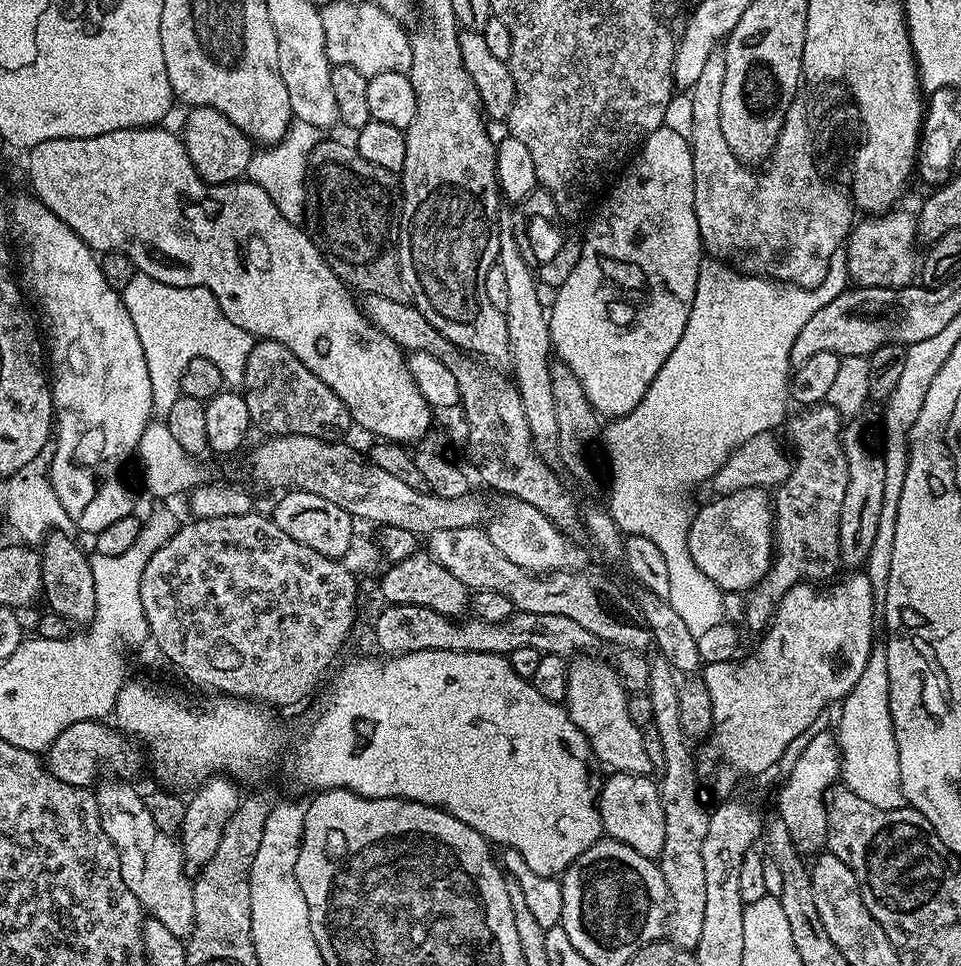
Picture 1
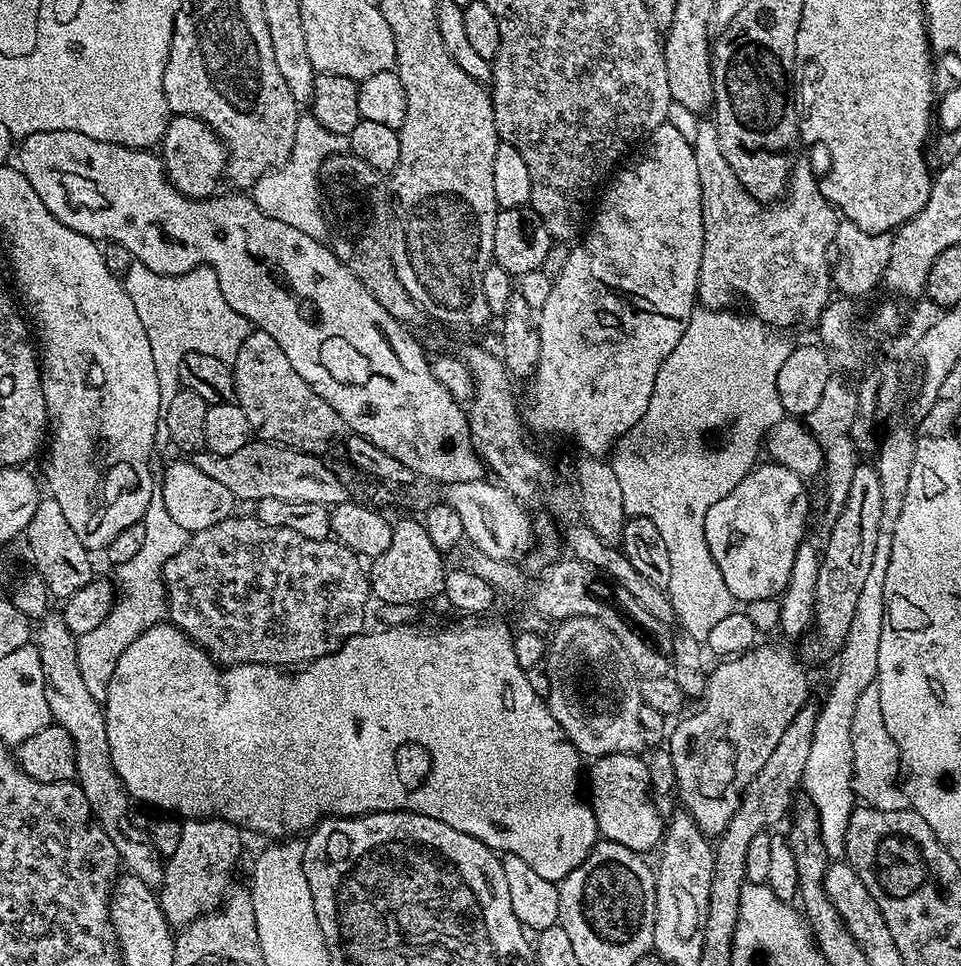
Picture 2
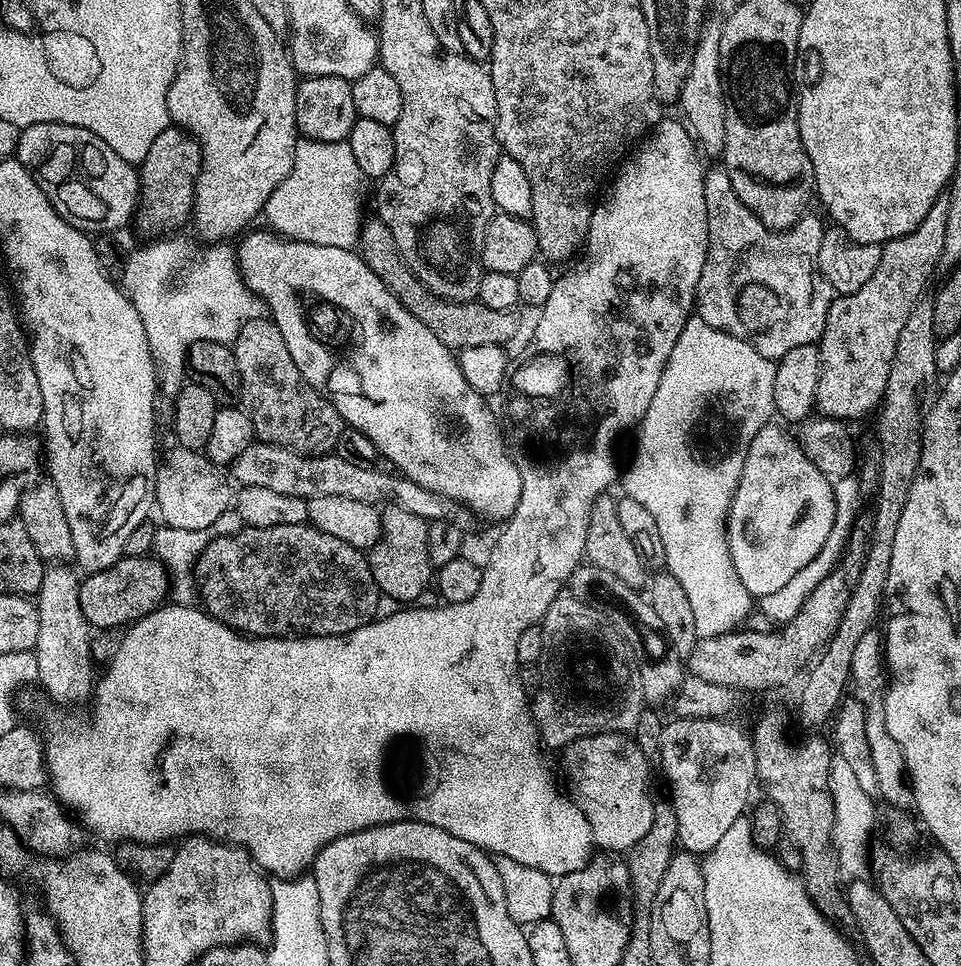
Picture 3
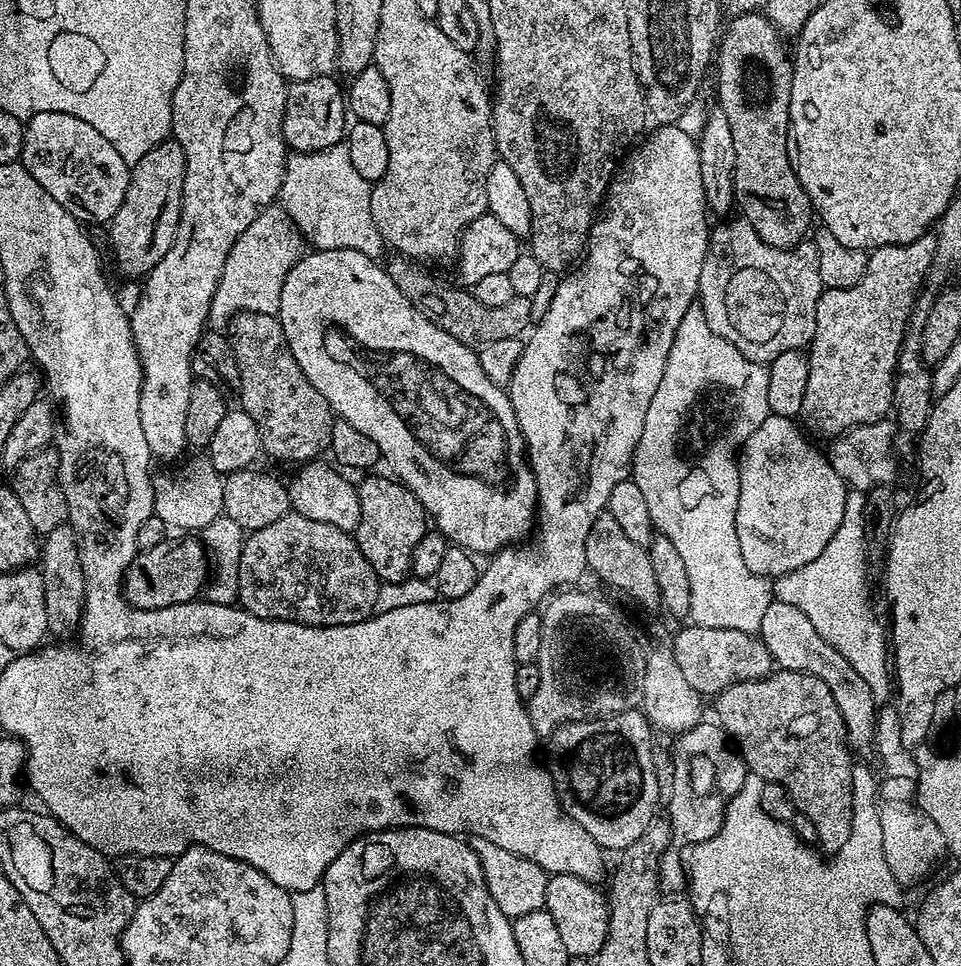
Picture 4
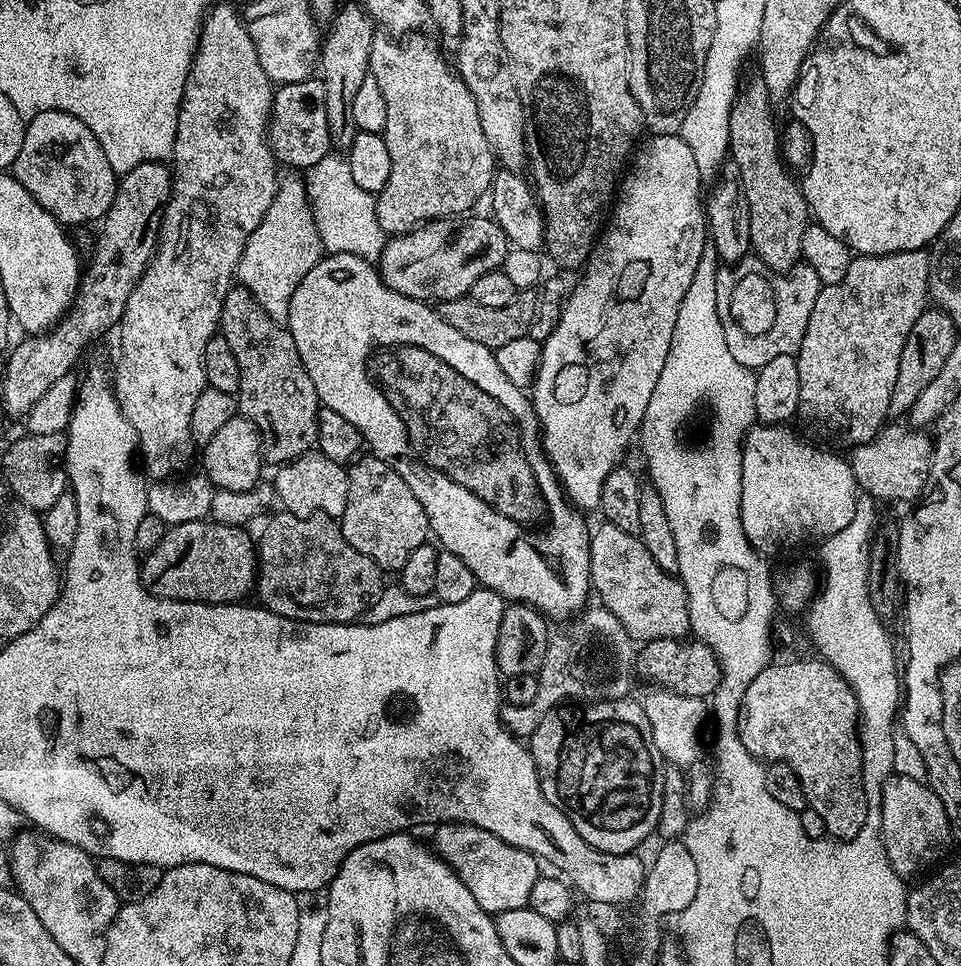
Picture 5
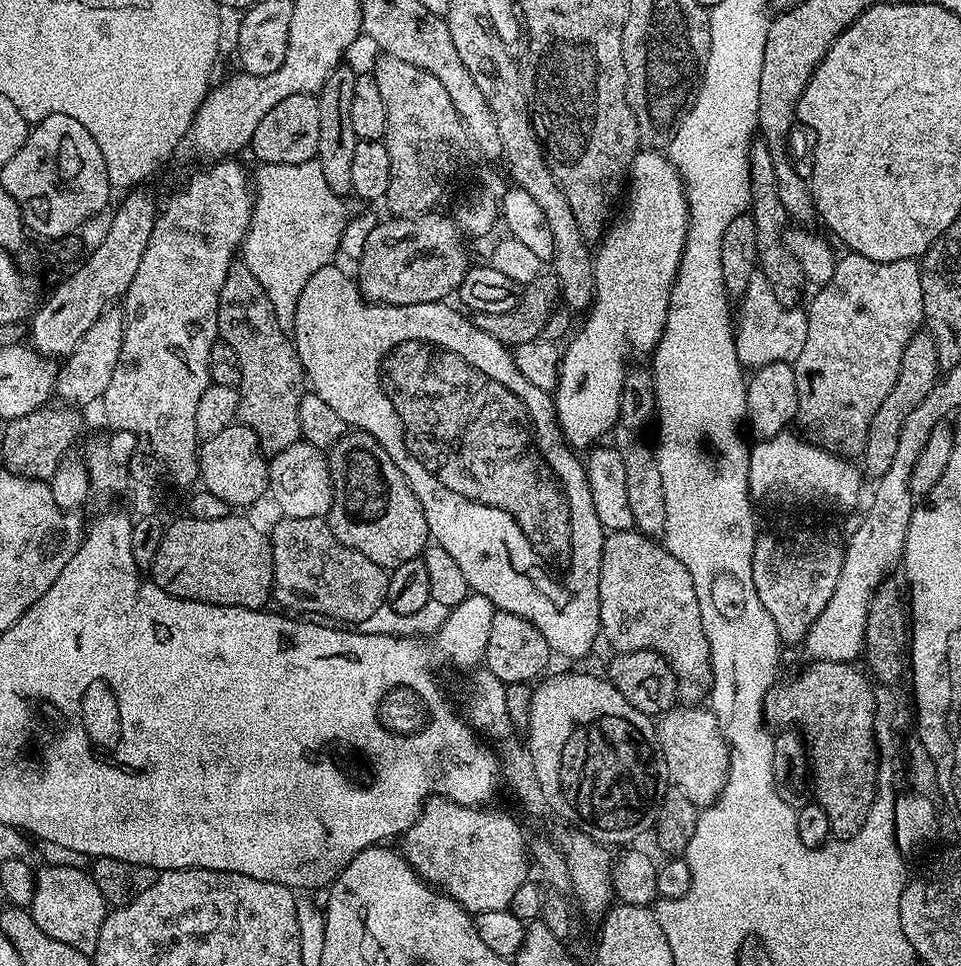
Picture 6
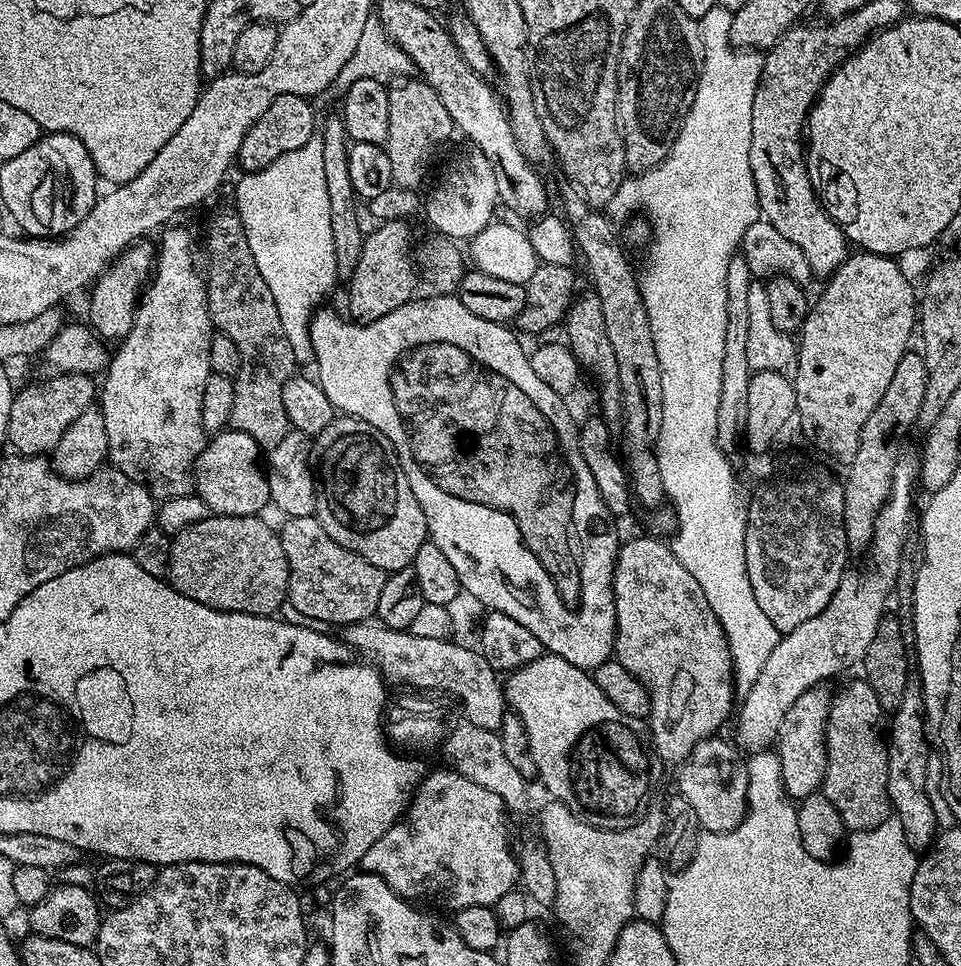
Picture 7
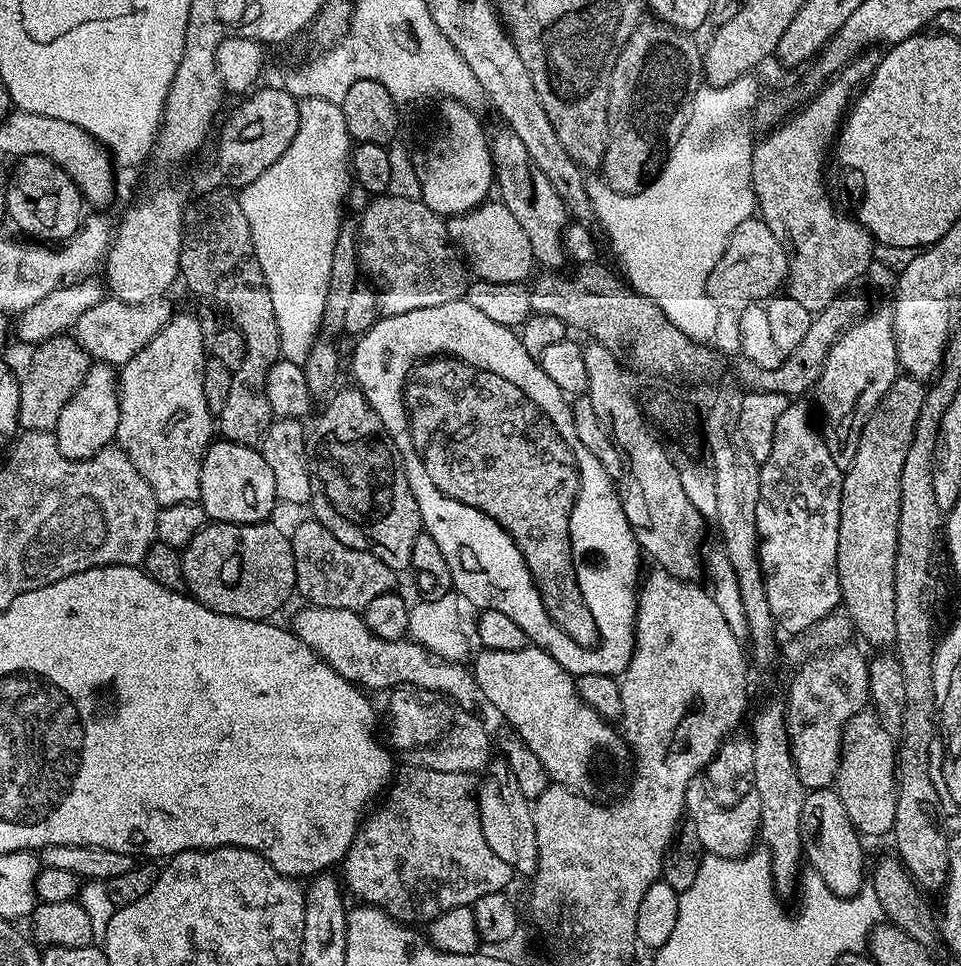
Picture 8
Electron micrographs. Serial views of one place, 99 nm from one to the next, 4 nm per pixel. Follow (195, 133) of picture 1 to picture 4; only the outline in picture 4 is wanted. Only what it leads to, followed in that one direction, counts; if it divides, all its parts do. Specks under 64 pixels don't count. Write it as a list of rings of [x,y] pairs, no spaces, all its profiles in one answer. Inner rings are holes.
[[[166,139],[150,154],[142,154],[137,164],[131,165],[128,185],[122,206],[113,214],[107,225],[111,255],[124,276],[143,278],[170,250],[180,221],[182,182],[186,174],[186,154],[174,139]]]

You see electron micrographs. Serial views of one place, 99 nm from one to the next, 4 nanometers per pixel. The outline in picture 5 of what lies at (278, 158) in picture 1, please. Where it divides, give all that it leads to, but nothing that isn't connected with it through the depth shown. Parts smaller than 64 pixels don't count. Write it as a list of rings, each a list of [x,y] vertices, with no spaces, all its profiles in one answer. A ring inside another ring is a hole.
[[[329,154],[307,169],[304,181],[321,247],[330,254],[352,254],[363,261],[377,263],[388,238],[378,224],[375,195],[362,189],[351,177],[347,159]]]

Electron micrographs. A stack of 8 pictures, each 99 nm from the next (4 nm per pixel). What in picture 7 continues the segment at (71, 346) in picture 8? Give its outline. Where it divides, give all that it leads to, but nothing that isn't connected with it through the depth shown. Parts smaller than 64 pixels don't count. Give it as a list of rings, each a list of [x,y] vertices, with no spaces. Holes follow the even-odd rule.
[[[52,374],[49,380],[44,380],[41,384],[32,384],[29,388],[24,388],[15,393],[10,406],[10,422],[8,423],[9,445],[13,444],[15,451],[22,456],[44,456],[50,454],[62,442],[62,434],[70,430],[70,422],[78,418],[86,409],[93,407],[98,396],[98,384],[91,375],[88,374]]]

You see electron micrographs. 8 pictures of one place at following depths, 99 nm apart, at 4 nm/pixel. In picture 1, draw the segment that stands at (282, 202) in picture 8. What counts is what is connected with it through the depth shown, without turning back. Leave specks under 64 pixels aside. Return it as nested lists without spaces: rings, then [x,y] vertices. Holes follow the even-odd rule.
[[[137,272],[130,278],[122,295],[130,322],[138,332],[138,342],[142,344],[146,370],[150,374],[152,410],[157,417],[167,417],[170,406],[174,406],[182,370],[186,370],[190,358],[207,358],[214,362],[229,389],[236,390],[243,385],[246,358],[250,358],[254,338],[222,314],[208,288],[166,286],[166,282],[158,282],[144,272]]]

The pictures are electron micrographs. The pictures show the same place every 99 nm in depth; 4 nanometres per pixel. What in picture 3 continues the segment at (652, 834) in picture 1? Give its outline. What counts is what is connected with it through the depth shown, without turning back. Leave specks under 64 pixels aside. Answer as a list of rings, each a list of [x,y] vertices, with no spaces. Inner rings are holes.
[[[599,732],[565,744],[560,764],[564,767],[567,795],[582,810],[592,827],[592,839],[601,849],[624,854],[650,830],[653,801],[648,800],[650,761],[638,750],[635,739],[623,732]]]

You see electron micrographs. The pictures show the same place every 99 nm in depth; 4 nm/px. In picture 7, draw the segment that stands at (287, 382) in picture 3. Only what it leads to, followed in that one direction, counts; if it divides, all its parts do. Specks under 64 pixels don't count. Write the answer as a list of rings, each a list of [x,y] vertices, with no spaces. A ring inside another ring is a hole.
[[[231,207],[218,209],[205,222],[202,256],[203,252],[208,259],[206,283],[212,327],[229,336],[234,346],[238,346],[238,354],[242,354],[242,366],[234,378],[231,427],[242,434],[250,434],[262,450],[270,450],[290,431],[286,406],[282,406],[282,390],[297,371],[298,361],[294,358],[290,338],[286,338],[286,330],[282,330],[274,294],[270,294],[270,286],[262,282],[254,254],[250,254],[240,215]]]

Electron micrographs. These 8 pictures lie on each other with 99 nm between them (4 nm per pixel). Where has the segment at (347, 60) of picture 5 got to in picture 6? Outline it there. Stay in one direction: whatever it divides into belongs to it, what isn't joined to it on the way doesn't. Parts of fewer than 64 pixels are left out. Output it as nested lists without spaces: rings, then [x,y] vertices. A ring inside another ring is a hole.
[[[341,64],[331,72],[330,77],[326,78],[326,82],[323,83],[316,96],[319,102],[319,136],[316,157],[319,165],[322,166],[326,184],[336,196],[341,198],[347,197],[352,192],[354,153],[358,138],[354,125],[351,123],[351,98],[354,95],[356,78],[355,70],[348,68],[346,64]]]

